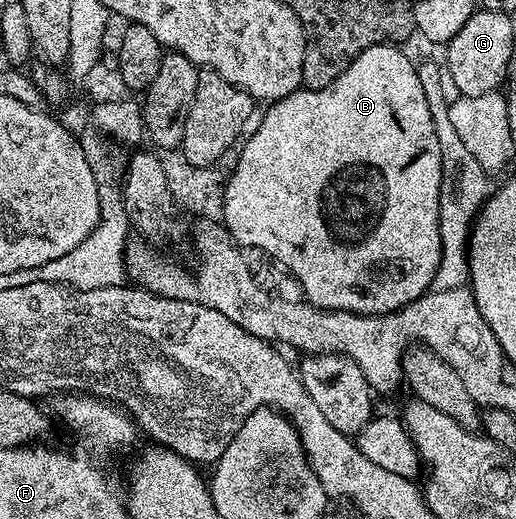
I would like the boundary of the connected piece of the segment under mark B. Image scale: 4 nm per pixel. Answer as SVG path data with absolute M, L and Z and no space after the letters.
M378 43L369 49L365 49L363 55L355 58L355 62L349 65L349 69L345 73L341 73L341 77L337 81L333 81L325 89L317 89L309 91L300 89L294 91L292 95L286 95L283 99L274 100L270 104L271 107L263 115L263 120L259 123L259 128L255 132L252 130L246 136L245 142L238 148L239 160L235 163L235 168L231 171L231 176L227 179L227 188L223 191L223 216L221 222L227 228L232 239L240 248L256 247L259 251L264 251L267 255L272 255L279 263L284 263L289 270L295 274L297 282L303 286L301 291L302 298L312 303L315 307L321 308L323 311L352 311L354 315L389 315L392 311L399 311L405 305L409 305L413 301L417 301L421 296L432 290L431 282L437 273L437 265L441 261L441 229L439 228L439 202L441 201L441 144L437 142L437 129L433 125L433 113L429 113L429 101L425 101L425 89L421 89L421 77L419 76L419 68L405 52L399 51L398 46L391 43Z

